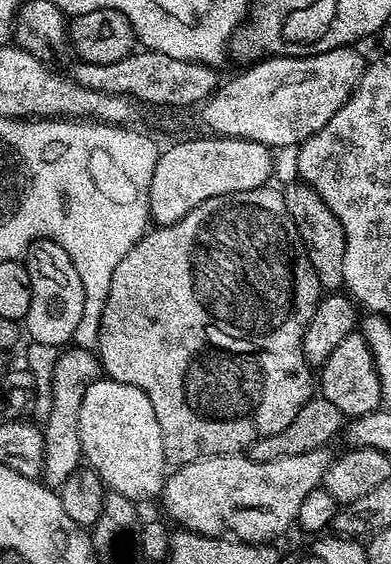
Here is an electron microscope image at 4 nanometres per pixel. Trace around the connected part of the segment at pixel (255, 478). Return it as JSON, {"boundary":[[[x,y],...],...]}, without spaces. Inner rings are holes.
{"boundary":[[[329,448],[317,449],[271,461],[254,461],[249,455],[202,457],[177,466],[167,476],[160,502],[166,508],[165,516],[187,533],[229,535],[243,543],[270,543],[297,522],[300,502],[308,491],[322,485],[332,460],[330,452]]]}

